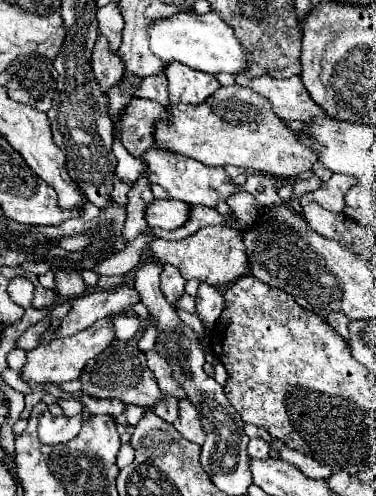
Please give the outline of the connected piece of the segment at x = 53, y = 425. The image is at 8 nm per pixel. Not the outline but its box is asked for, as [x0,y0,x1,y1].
[38,411,82,445]

